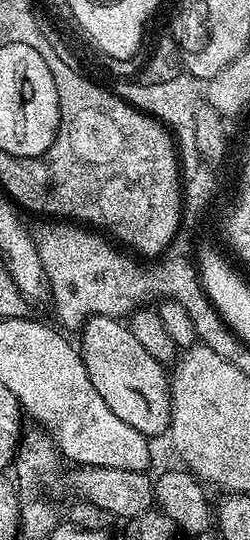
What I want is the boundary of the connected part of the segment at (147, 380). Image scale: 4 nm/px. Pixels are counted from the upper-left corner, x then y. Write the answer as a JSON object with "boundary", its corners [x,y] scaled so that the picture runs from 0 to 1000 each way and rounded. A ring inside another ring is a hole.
{"boundary":[[[360,585],[324,609],[332,624],[308,630],[332,657],[356,707],[404,730],[404,739],[484,781],[532,789],[568,807],[624,811],[684,789],[684,706],[656,676],[592,656],[532,626],[520,606],[456,585]]]}

